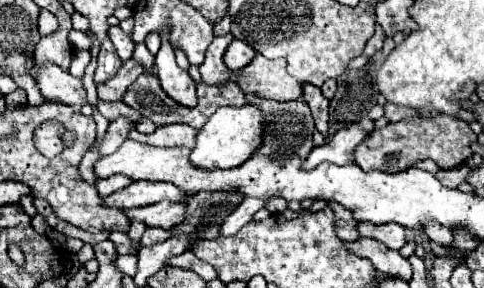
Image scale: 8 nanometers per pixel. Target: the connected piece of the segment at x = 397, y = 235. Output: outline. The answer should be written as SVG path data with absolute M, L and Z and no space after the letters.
M358 223L358 231L362 237L376 239L390 249L400 249L406 245L406 229L398 223L384 223L384 225Z

